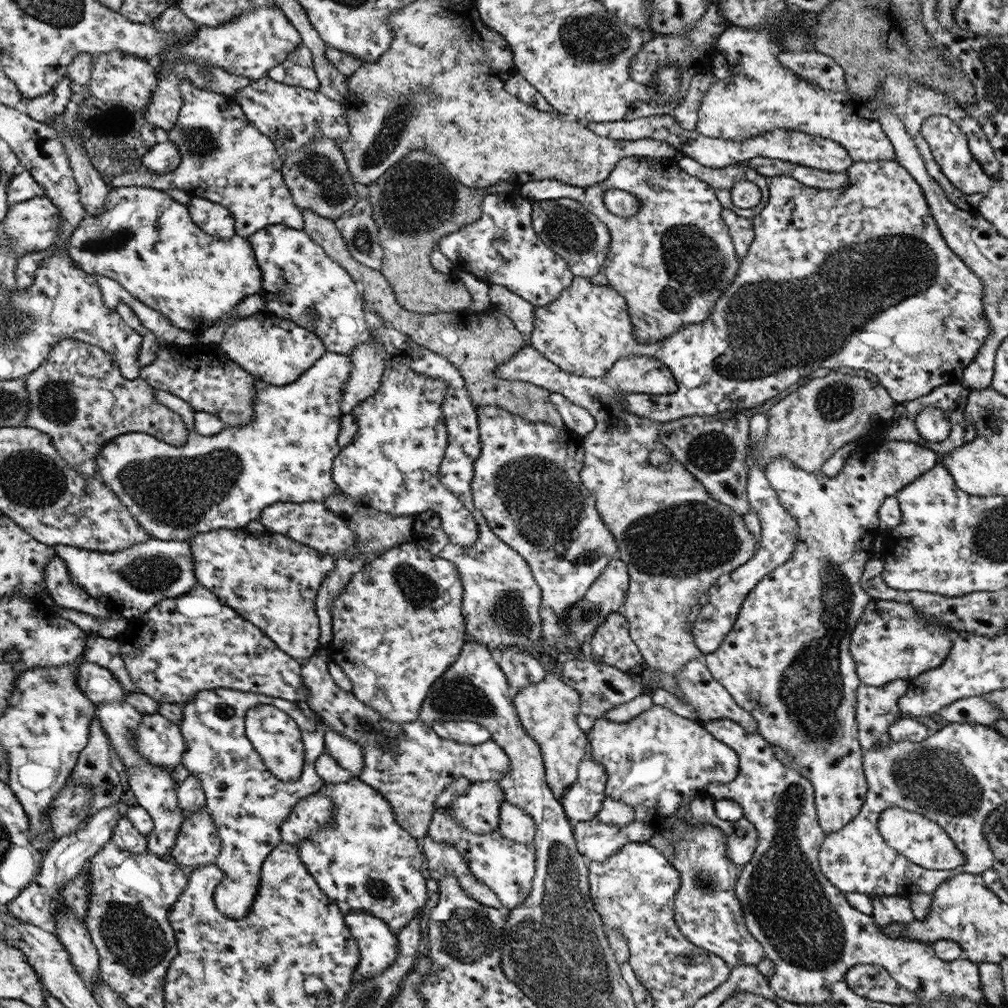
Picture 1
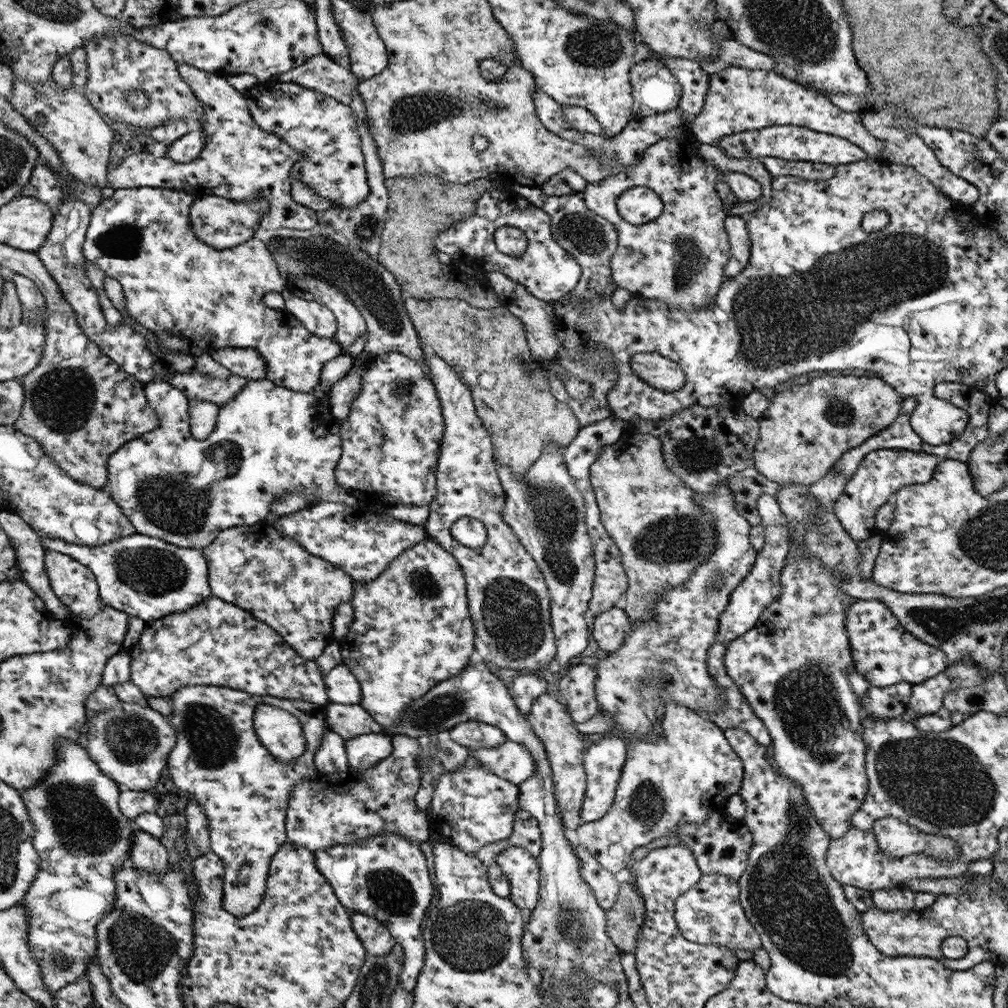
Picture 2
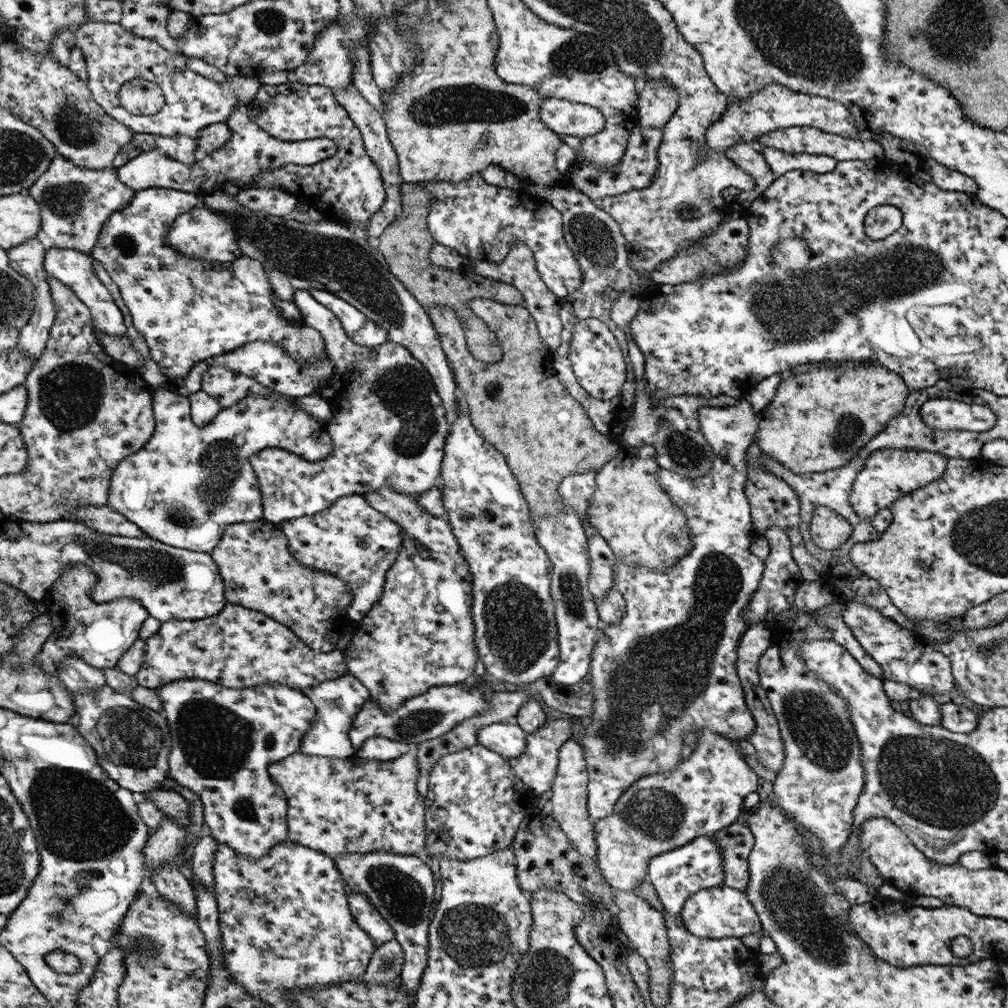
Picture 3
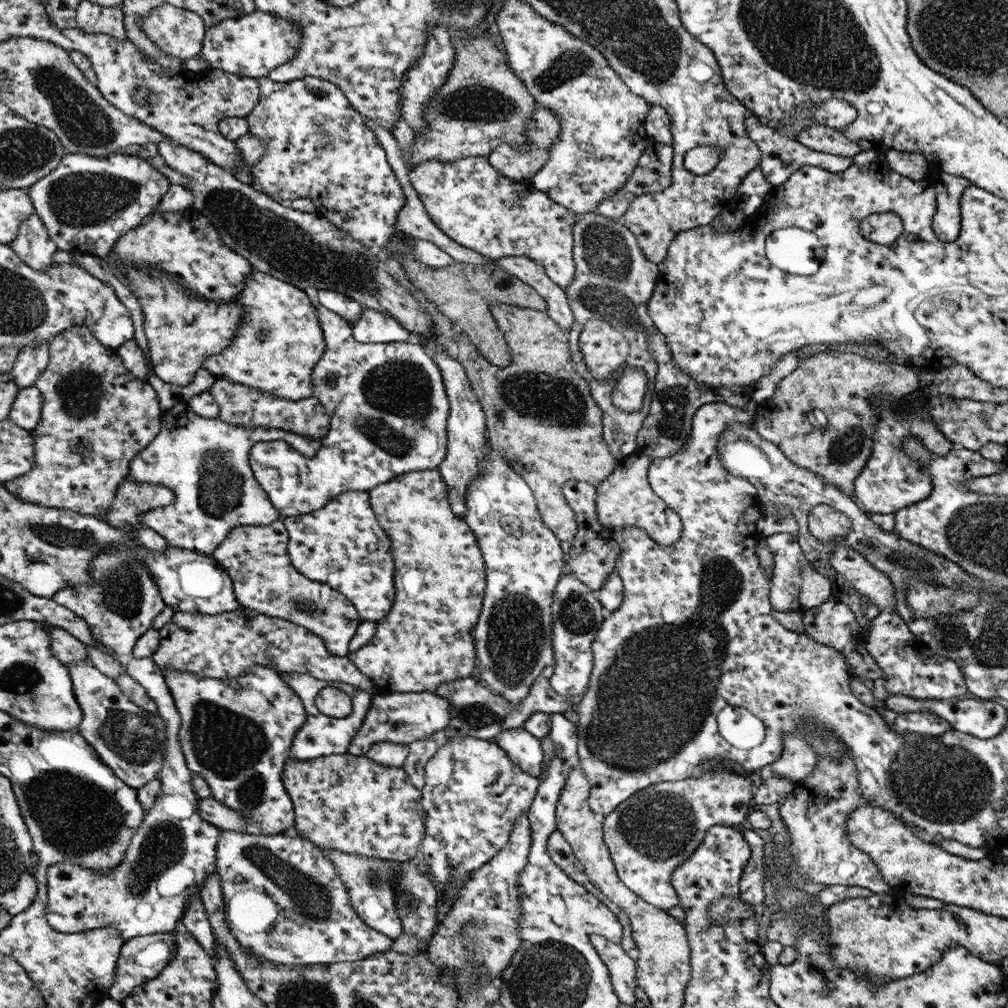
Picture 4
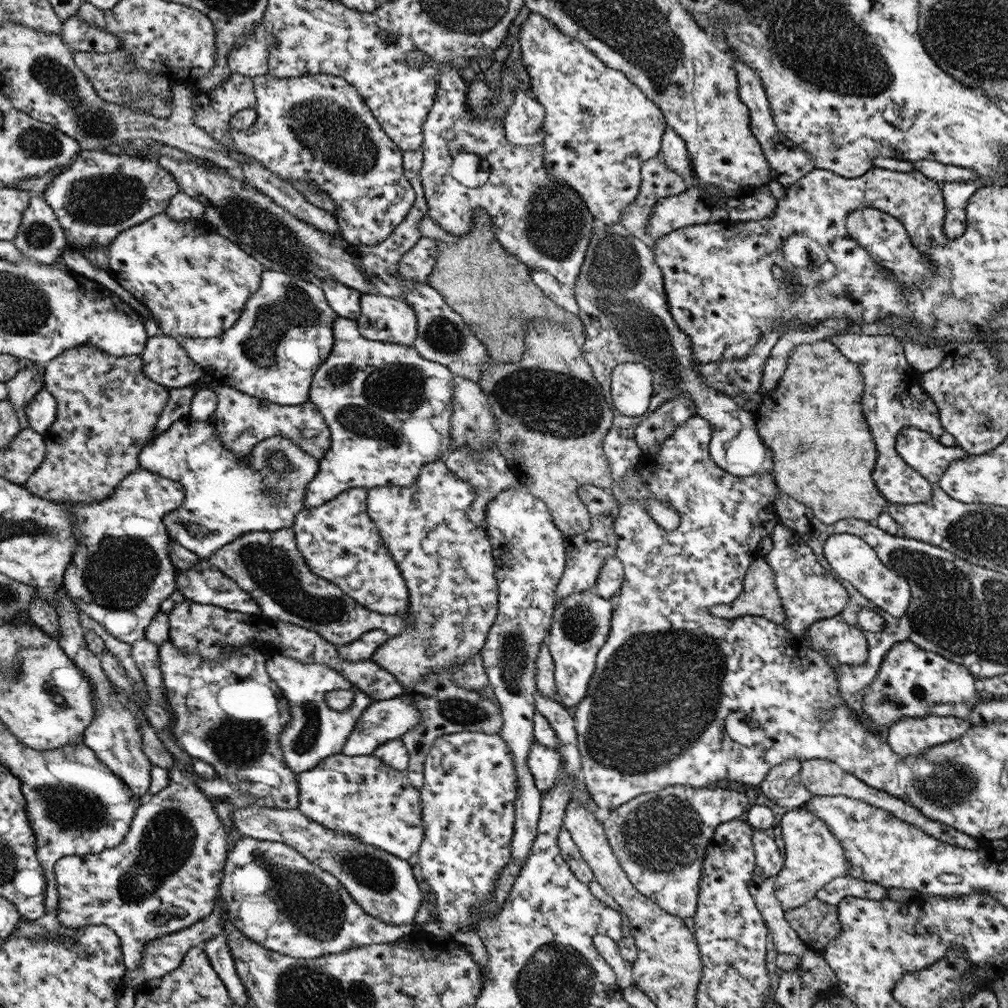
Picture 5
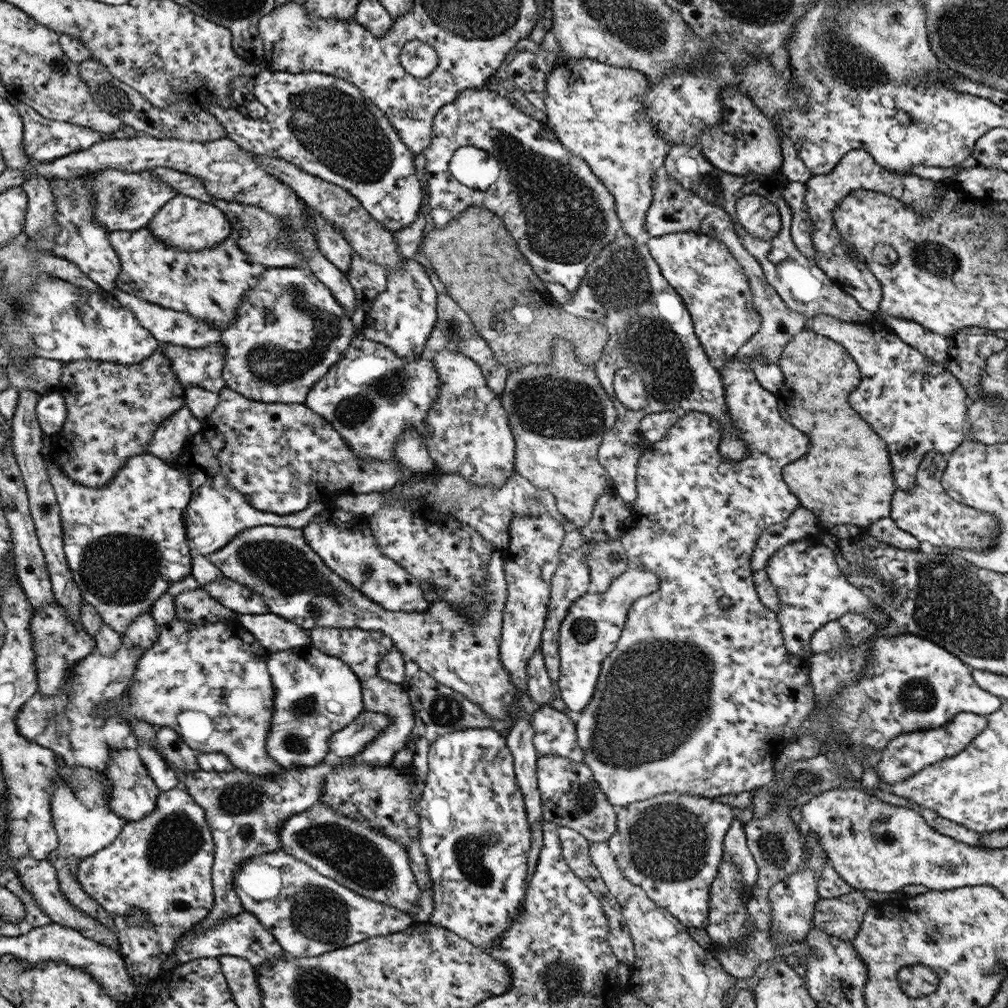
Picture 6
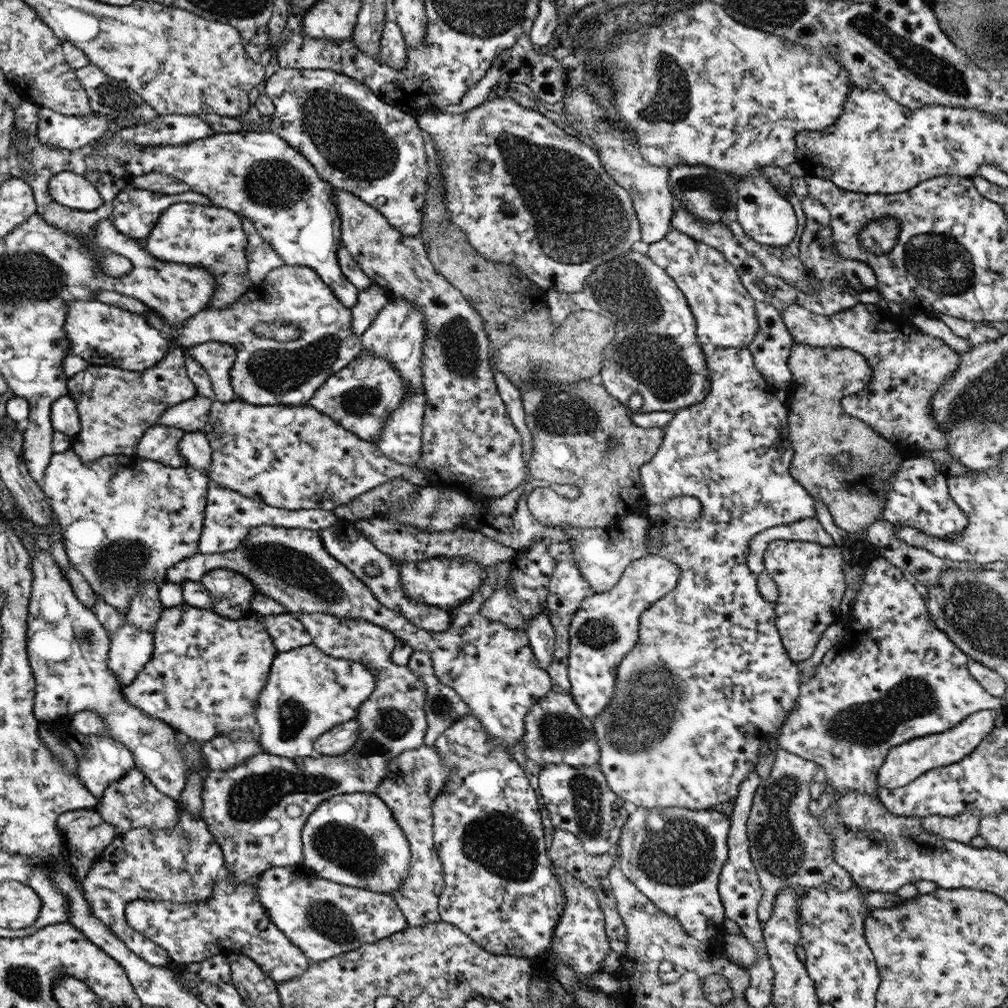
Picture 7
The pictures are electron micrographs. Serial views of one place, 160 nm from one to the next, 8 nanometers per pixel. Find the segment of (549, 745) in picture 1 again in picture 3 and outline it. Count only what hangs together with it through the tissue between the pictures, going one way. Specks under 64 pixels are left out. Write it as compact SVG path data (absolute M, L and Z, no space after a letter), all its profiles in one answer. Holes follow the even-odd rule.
M571 738L562 744L559 752L560 766L557 776L553 780L550 790L549 814L552 815L566 833L574 848L583 855L593 858L597 862L596 822L589 815L588 782L589 772L585 761L584 749L581 744Z

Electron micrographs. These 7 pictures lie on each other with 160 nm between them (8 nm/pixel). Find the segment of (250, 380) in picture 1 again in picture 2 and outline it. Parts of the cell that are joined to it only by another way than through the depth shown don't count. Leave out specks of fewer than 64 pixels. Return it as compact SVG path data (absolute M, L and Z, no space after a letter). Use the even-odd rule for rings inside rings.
M196 370L190 372L172 372L166 381L174 388L181 389L189 400L210 400L219 407L229 403L245 386L245 377L232 374L229 379L217 379L206 376Z

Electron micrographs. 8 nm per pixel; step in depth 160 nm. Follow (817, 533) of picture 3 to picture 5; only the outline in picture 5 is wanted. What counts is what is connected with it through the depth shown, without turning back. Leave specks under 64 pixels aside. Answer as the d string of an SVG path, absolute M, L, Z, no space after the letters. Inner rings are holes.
M826 338L813 342L812 344L801 344L797 346L788 357L787 367L780 377L778 384L766 394L763 394L762 406L752 411L755 417L755 426L759 432L762 442L772 451L773 454L773 478L775 484L782 492L786 493L794 501L804 504L813 512L814 517L824 525L833 526L846 518L874 522L874 520L887 508L888 501L882 497L876 489L873 481L873 470L877 459L877 448L874 444L866 417L863 413L861 396L865 387L862 371L856 363L852 363L839 350L837 346L830 343Z

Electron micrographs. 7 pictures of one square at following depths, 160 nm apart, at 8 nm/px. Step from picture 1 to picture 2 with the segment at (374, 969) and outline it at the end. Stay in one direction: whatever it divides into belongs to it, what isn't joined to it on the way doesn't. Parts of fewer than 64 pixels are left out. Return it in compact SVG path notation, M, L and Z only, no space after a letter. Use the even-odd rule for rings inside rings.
M352 912L352 925L357 935L363 941L369 954L384 956L390 954L397 944L397 939L392 935L389 927L377 917L366 913Z

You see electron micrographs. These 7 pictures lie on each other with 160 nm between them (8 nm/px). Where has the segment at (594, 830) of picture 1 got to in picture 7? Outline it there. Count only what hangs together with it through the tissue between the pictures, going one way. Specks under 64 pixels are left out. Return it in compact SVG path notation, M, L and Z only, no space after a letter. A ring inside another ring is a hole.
M638 807L622 825L616 844L621 851L618 867L662 912L679 920L691 937L697 937L702 942L717 940L726 934L724 920L727 916L721 901L720 880L721 868L729 854L727 838L730 827L730 818L714 808Z

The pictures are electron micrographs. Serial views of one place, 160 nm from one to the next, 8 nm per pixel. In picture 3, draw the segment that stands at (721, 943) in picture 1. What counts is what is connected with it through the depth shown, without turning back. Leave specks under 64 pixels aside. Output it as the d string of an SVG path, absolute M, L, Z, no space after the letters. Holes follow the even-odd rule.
M726 885L698 891L686 900L682 915L689 932L706 939L742 938L758 934L762 928L757 912L752 908L748 897L742 891Z

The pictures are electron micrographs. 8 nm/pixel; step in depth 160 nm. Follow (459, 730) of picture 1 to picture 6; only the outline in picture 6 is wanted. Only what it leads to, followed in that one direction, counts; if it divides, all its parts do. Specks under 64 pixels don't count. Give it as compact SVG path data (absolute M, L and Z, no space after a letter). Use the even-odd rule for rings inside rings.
M556 755L540 756L537 760L537 783L540 785L544 822L576 830L590 843L607 843L616 832L617 813L614 805L607 801L605 792L584 762L574 762Z

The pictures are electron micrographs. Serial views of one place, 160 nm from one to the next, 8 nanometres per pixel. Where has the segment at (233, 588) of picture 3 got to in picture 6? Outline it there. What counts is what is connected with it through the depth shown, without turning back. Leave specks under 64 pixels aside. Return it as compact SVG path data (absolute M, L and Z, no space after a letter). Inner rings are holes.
M263 525L243 531L221 551L208 556L226 578L238 581L246 588L253 589L265 599L270 613L276 614L300 626L307 632L325 627L334 629L360 628L379 631L394 641L394 648L404 654L409 662L416 662L420 670L428 673L436 682L462 693L470 702L479 704L484 712L493 720L506 720L512 704L520 699L517 685L513 684L512 673L504 667L502 661L501 639L503 638L503 610L508 598L508 582L505 567L506 557L501 550L496 550L489 563L487 589L483 599L487 608L483 610L480 623L465 614L464 608L453 608L448 600L434 601L425 613L394 612L383 605L370 600L360 589L352 585L344 577L338 576L334 570L326 566L320 554L308 543L302 529L274 527Z

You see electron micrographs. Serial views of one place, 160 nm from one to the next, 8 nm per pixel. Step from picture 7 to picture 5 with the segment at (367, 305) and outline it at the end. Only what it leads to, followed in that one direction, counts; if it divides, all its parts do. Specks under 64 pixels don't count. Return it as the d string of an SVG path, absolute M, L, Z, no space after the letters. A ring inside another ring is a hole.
M404 150L402 154L404 176L410 181L416 195L408 216L392 231L388 239L383 240L376 246L358 245L352 251L355 253L357 261L363 266L363 271L367 274L369 281L373 284L374 294L406 300L416 309L419 332L418 339L412 346L423 357L446 365L446 368L451 369L457 378L469 378L472 381L479 382L483 364L492 361L484 344L470 330L464 319L448 306L448 303L438 291L428 284L407 281L399 277L398 274L402 255L408 252L413 247L413 244L420 240L420 237L441 240L446 244L454 244L457 241L455 235L442 230L427 213L428 205L419 175L423 160L421 150Z

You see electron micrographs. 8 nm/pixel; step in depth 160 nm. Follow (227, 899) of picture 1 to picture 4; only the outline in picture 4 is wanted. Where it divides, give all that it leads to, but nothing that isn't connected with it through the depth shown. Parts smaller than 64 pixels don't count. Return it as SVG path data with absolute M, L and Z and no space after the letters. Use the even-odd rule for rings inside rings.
M264 664L254 666L242 676L222 680L176 668L167 668L164 675L181 715L179 735L182 751L190 770L208 783L213 799L237 809L241 816L249 817L249 824L255 826L262 835L274 836L293 831L295 809L293 799L285 788L284 775L294 735L307 719L300 697L279 673Z

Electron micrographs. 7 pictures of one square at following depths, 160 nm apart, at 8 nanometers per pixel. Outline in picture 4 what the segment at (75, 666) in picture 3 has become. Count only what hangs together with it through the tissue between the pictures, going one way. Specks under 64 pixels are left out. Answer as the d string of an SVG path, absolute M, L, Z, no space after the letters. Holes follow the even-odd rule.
M50 625L49 637L52 638L54 655L62 660L66 668L69 669L78 660L89 658L88 646L65 629Z

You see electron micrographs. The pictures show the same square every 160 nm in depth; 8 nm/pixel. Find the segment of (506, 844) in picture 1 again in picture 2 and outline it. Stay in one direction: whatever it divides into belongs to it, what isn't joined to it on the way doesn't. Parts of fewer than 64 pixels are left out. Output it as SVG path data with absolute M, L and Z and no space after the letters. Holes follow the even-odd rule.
M513 846L497 854L497 865L510 883L509 899L516 903L518 908L537 906L540 898L540 862L525 848Z

